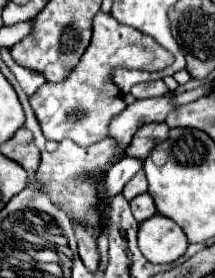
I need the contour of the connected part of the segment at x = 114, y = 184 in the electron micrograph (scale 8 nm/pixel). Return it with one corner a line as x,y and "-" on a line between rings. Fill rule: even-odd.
121,158
119,162
115,162
109,172
107,172
107,190
111,196
119,194
123,190
123,186
137,174
137,170
143,168
143,160
141,158

